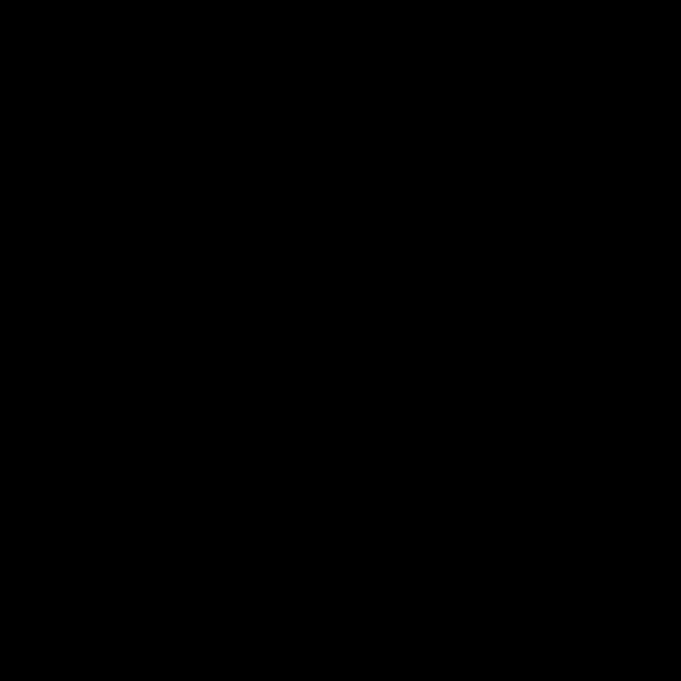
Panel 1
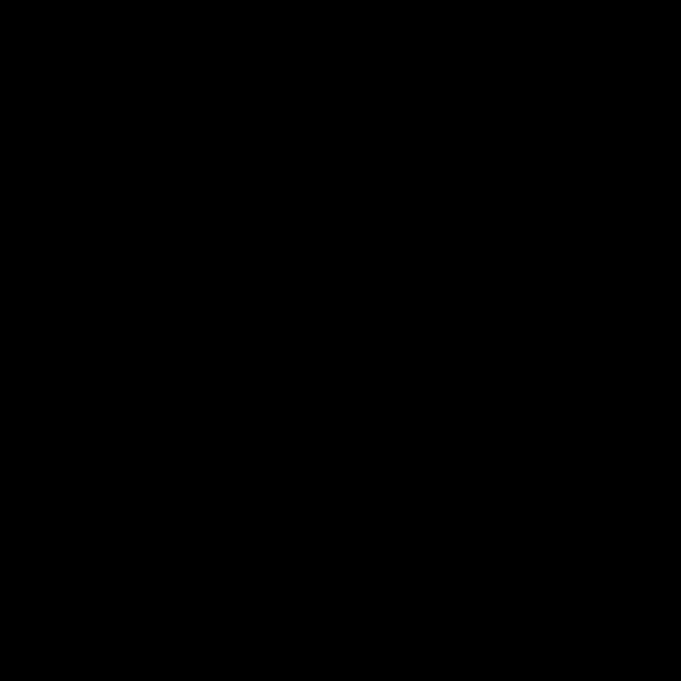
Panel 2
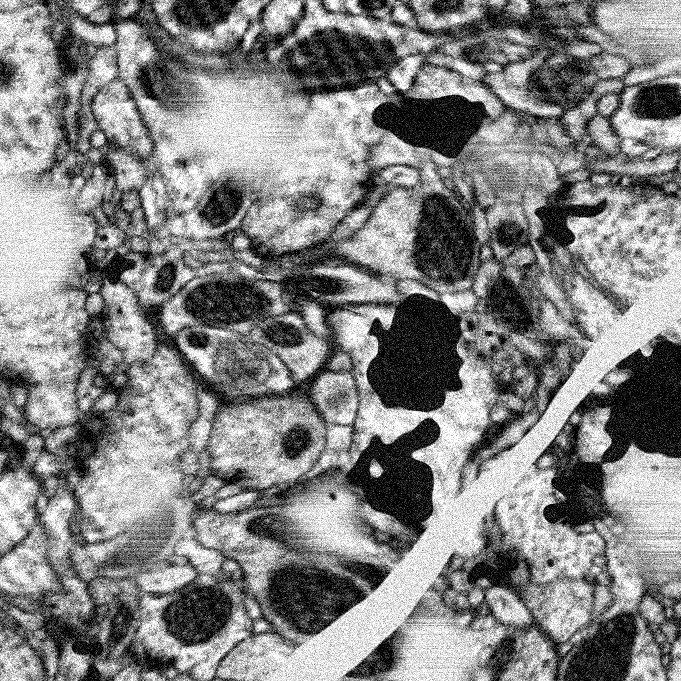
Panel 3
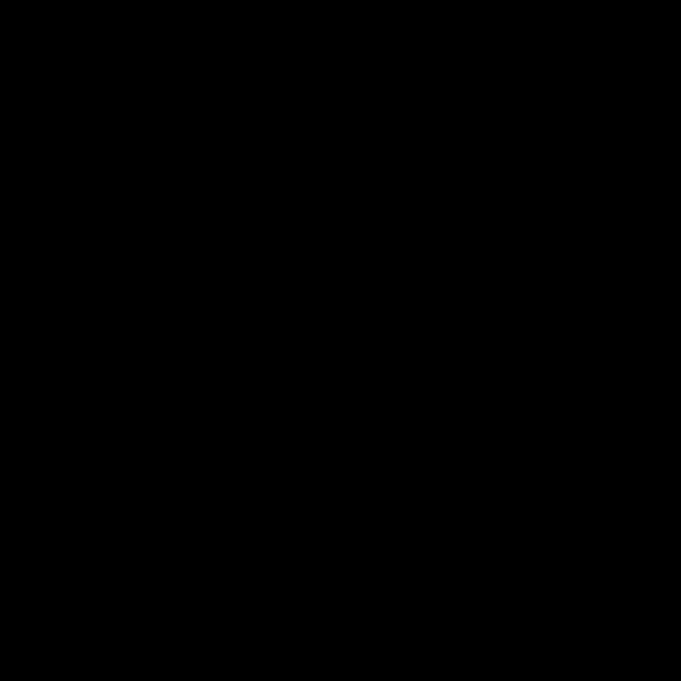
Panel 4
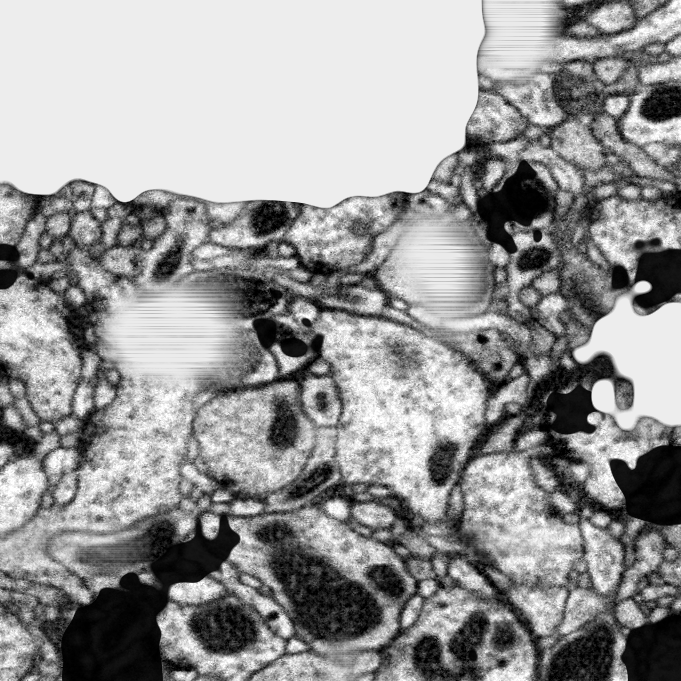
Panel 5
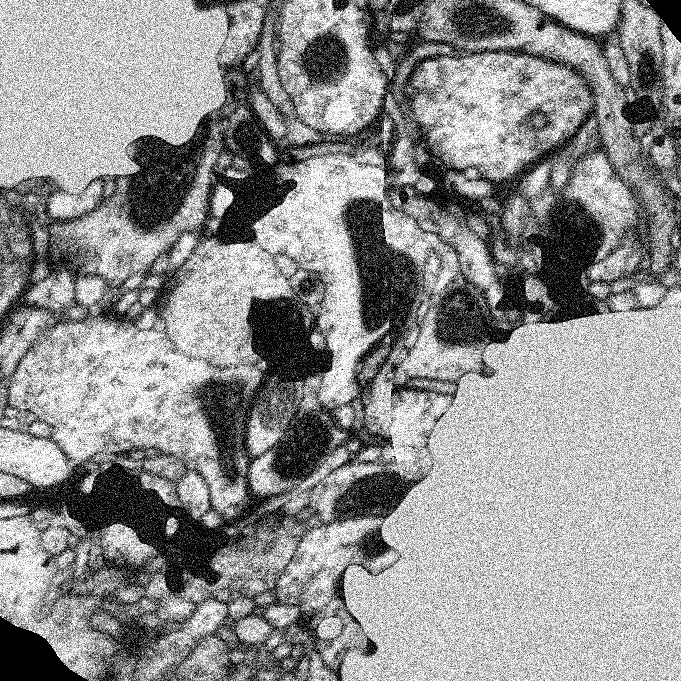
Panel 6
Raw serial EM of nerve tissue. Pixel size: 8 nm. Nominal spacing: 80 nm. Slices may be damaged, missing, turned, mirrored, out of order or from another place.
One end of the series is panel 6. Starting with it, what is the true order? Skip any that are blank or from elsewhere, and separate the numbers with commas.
6, 5, 3

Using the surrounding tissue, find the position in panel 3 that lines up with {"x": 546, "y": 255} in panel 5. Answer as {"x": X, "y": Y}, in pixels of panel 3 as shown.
{"x": 522, "y": 235}

